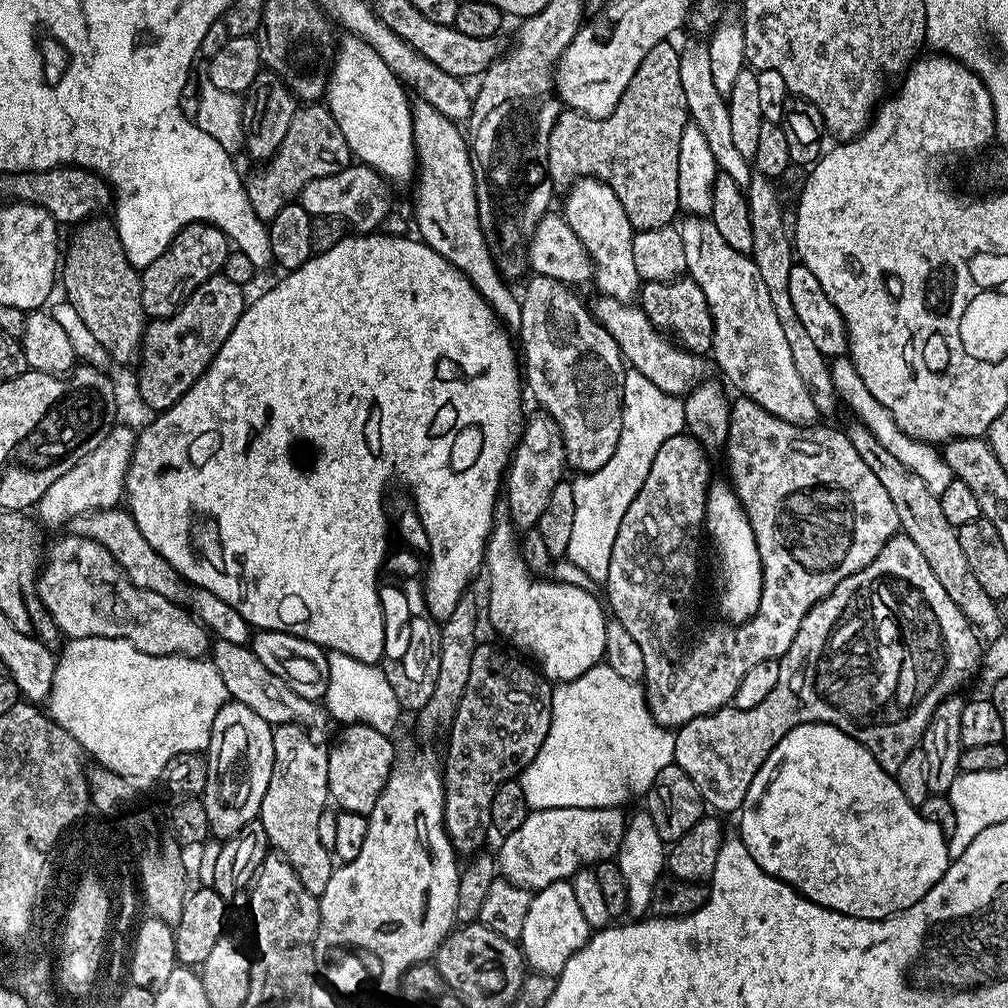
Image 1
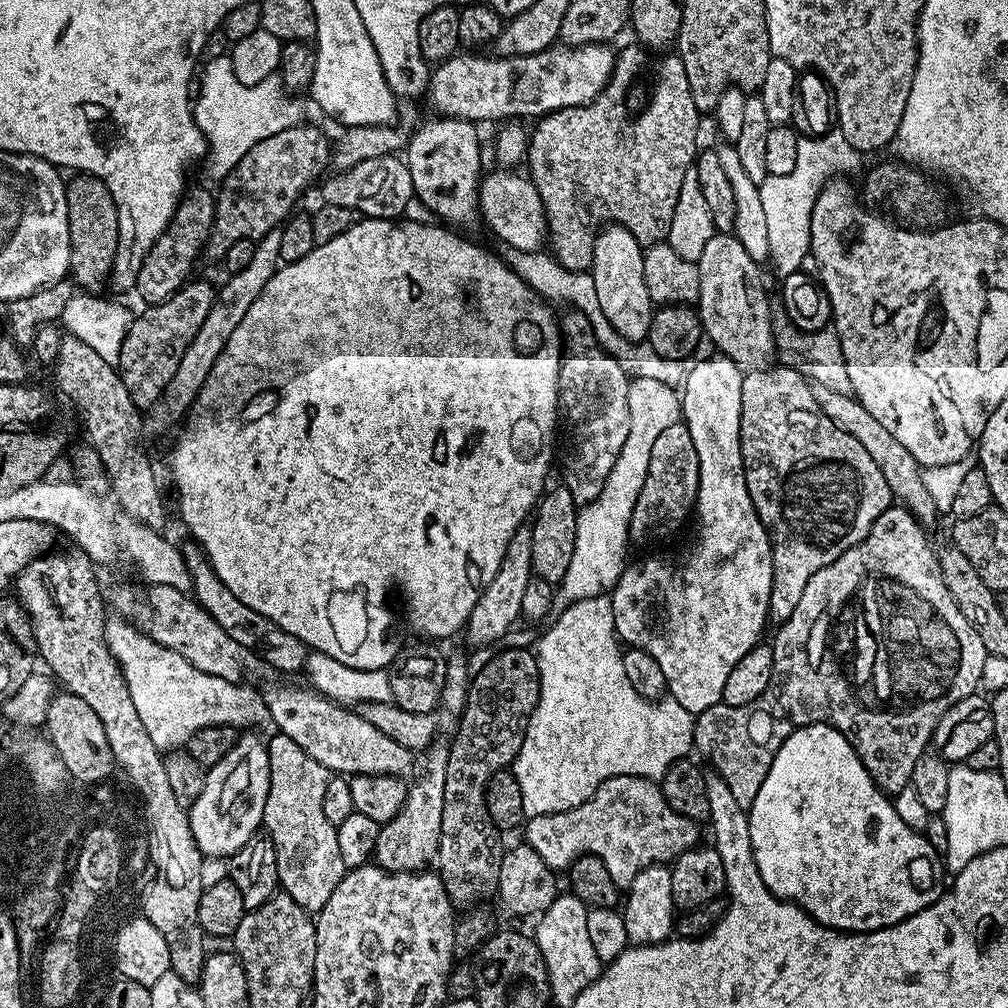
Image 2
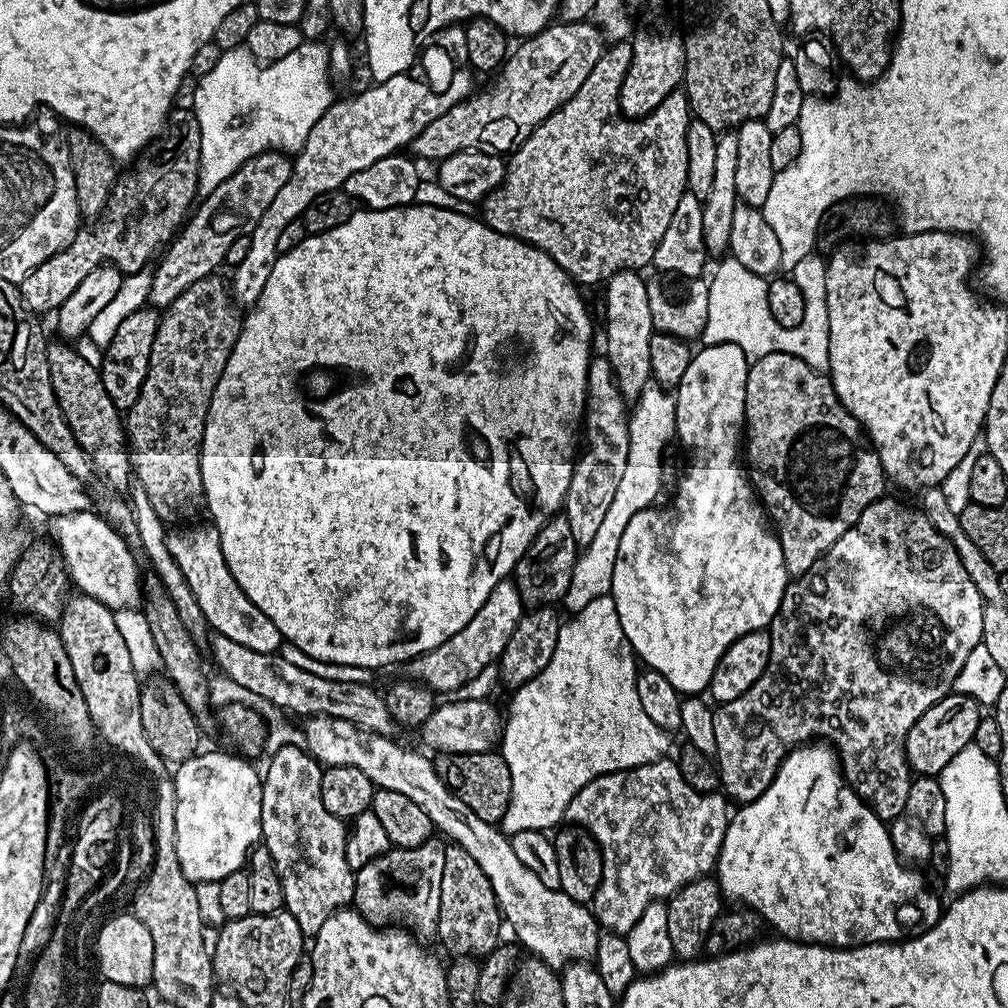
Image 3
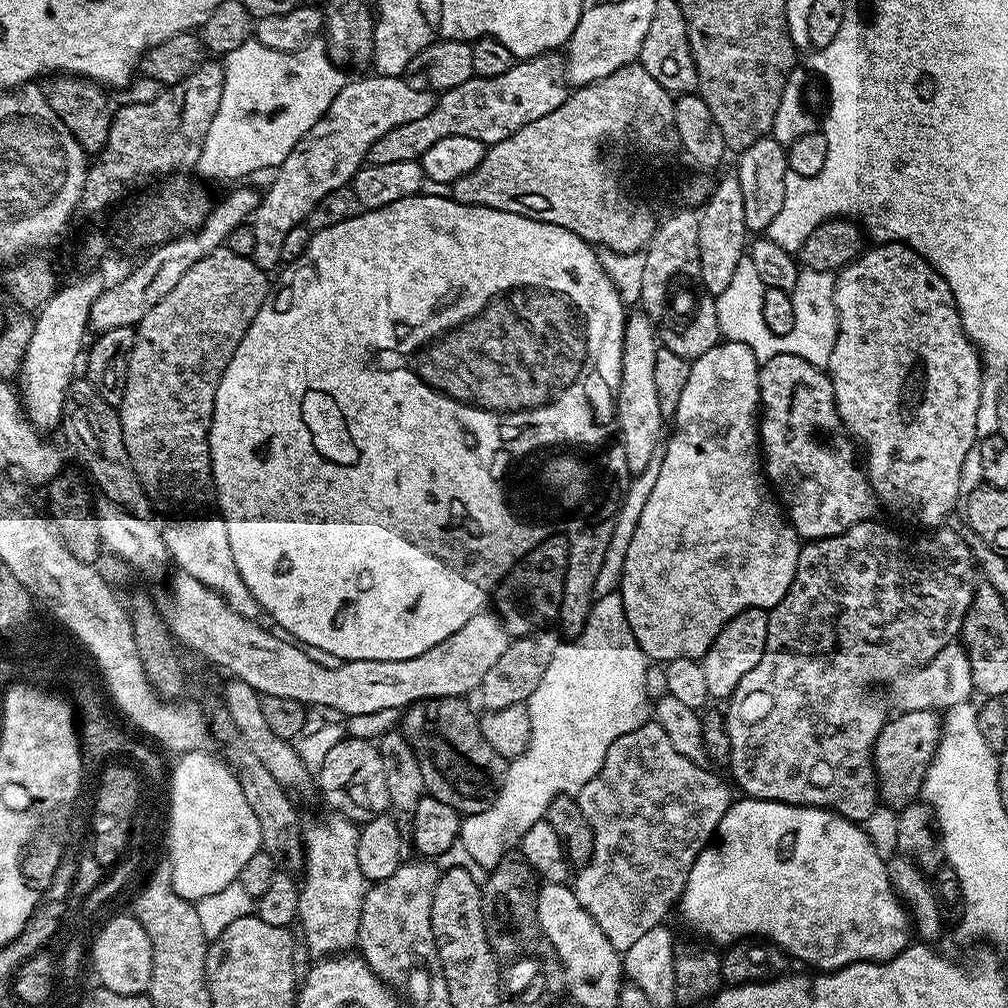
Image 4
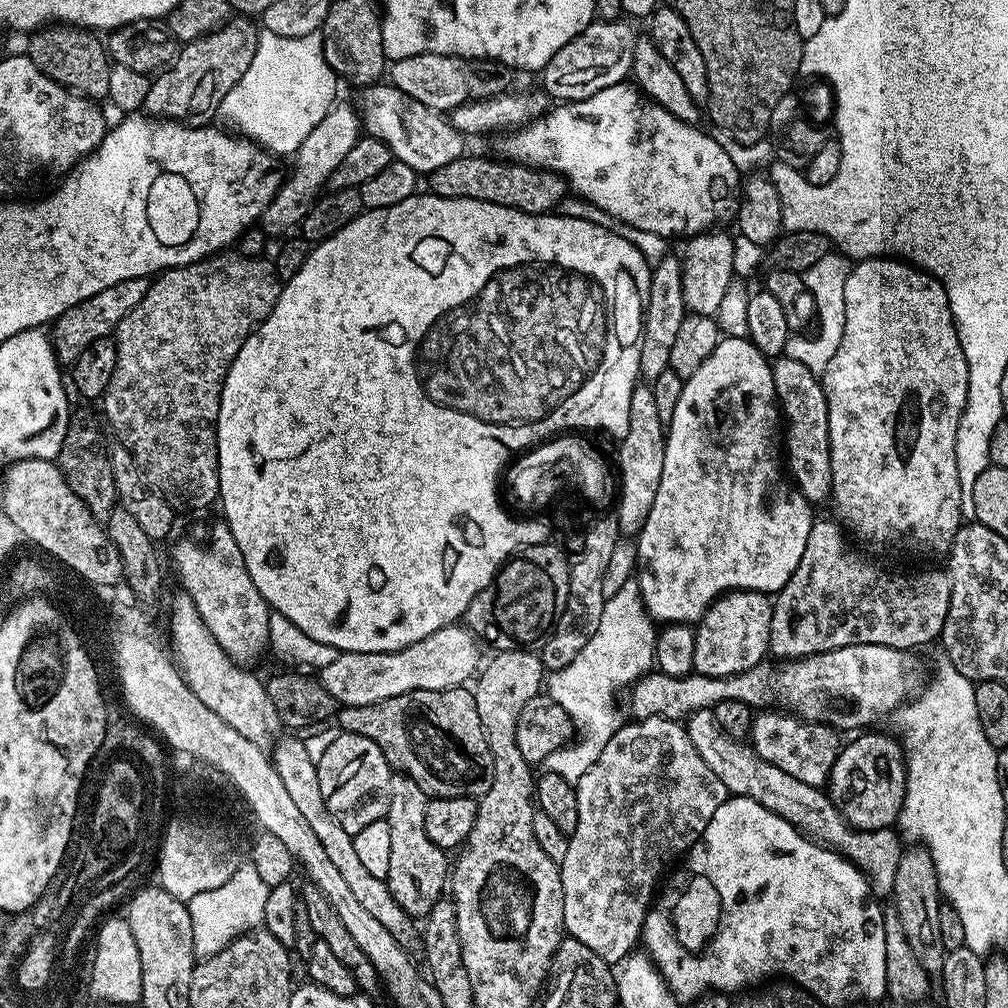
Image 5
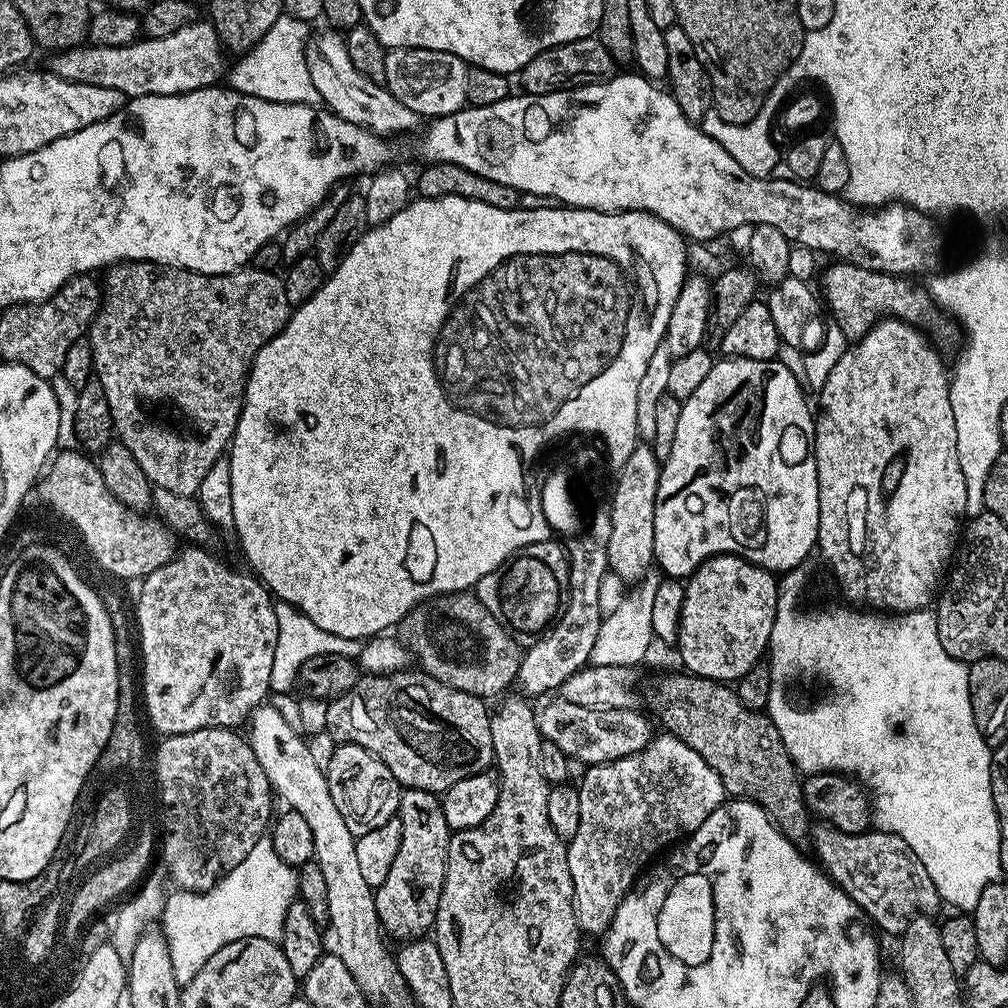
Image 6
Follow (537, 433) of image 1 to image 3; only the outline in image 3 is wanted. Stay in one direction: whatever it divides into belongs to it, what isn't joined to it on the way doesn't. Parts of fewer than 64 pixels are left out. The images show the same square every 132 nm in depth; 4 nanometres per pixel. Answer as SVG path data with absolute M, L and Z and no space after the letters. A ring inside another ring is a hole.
M511 579L498 582L490 598L486 598L482 610L478 610L478 614L474 614L474 618L470 618L470 622L466 622L466 626L458 630L458 634L454 634L454 638L446 638L442 646L407 661L406 669L408 668L409 672L407 675L413 681L431 689L433 693L459 693L456 691L463 684L470 683L475 676L482 675L491 664L493 667L499 661L500 655L506 650L506 642L510 642L510 634L514 634L514 626L518 626L525 611L515 583Z

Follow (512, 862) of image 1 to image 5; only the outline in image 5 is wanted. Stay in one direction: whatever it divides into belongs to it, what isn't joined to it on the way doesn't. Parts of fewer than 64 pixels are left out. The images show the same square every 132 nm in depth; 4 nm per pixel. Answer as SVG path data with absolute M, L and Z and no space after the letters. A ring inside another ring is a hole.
M661 716L621 723L598 760L574 785L578 824L570 835L566 858L559 864L564 891L564 930L582 942L582 946L590 946L598 958L616 966L627 960L641 943L644 919L666 873L700 841L710 818L714 818L714 810L730 794L718 782L714 770L702 762L698 750L694 750L687 727L681 721Z

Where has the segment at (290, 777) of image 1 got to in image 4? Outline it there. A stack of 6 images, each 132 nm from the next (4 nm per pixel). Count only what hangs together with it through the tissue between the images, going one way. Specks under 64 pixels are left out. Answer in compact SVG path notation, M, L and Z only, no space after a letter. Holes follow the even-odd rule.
M332 814L329 817L321 824L305 827L302 832L304 867L299 881L298 928L304 931L303 943L316 958L344 954L357 947L360 911L366 891L356 853L360 828L345 816Z

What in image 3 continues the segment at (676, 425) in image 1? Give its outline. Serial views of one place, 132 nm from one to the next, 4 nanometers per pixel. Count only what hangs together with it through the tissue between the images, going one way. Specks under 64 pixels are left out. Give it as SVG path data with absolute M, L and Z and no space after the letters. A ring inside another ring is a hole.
M659 386L644 388L640 397L631 405L628 429L630 430L630 454L626 458L626 471L622 473L622 483L618 485L618 491L610 501L610 510L606 513L606 518L602 518L594 542L590 542L590 546L577 555L574 574L570 578L570 586L562 601L563 607L568 607L567 611L572 614L580 612L582 606L590 606L590 602L594 602L594 598L602 598L611 593L614 562L618 559L618 546L622 542L622 533L626 531L626 526L629 524L630 518L634 518L634 514L651 508L657 503L656 495L659 494L660 487L664 484L664 451L667 450L671 440L677 439L675 395L669 389Z

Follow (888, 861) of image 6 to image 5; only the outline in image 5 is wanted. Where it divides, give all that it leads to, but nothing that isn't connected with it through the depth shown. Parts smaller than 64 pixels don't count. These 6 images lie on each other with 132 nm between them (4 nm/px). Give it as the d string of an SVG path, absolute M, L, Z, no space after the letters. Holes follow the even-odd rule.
M711 711L692 713L686 721L686 727L690 742L694 744L694 750L698 750L702 762L706 762L710 770L714 770L718 782L726 786L729 794L751 798L754 802L766 806L766 810L790 822L790 826L804 833L809 840L839 852L845 860L849 860L854 867L859 868L860 873L868 879L868 887L875 895L877 892L878 895L886 898L892 896L892 887L905 845L900 844L901 837L891 827L869 832L860 832L852 828L844 820L839 809L832 804L829 793L823 787L815 788L806 786L806 782L798 782L798 778L786 774L786 770L778 770L778 766L763 760L752 749L751 743L730 738L730 734L726 734L716 725Z

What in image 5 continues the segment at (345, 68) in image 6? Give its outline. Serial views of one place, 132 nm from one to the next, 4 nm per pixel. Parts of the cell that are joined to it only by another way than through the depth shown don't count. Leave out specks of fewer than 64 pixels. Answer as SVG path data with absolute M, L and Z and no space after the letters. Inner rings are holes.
M391 83L369 84L360 96L359 111L362 113L362 128L367 135L378 138L390 146L393 157L418 174L430 174L446 162L465 155L466 137L452 125L447 115L435 112L430 106L410 98Z

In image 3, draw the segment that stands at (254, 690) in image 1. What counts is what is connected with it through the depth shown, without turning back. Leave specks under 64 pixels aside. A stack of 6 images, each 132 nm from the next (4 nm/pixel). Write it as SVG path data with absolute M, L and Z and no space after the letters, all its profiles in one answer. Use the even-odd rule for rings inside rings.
M309 716L303 721L304 742L307 751L311 752L321 765L324 766L354 766L370 778L370 782L376 788L394 790L398 794L406 794L410 802L415 802L417 806L422 806L426 814L430 814L430 822L433 829L441 837L449 836L449 841L455 842L478 866L482 866L482 874L490 878L490 886L496 895L496 901L500 907L501 917L512 927L512 932L528 947L527 951L533 956L537 956L542 962L546 962L552 968L560 970L573 962L588 962L595 957L598 950L598 938L601 934L601 927L596 922L596 917L592 914L591 907L578 903L570 898L559 888L551 888L544 885L526 866L522 866L522 861L518 859L518 854L514 854L512 841L497 825L486 822L462 802L452 791L444 785L443 778L436 773L435 763L431 759L427 760L420 752L404 752L400 744L395 744L392 736L383 736L367 732L354 722L336 720L332 716Z

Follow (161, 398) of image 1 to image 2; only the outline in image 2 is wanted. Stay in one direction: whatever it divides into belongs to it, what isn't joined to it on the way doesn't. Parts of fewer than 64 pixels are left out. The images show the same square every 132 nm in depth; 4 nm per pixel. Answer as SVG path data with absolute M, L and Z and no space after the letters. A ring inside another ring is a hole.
M189 279L169 300L145 307L145 312L137 315L126 330L118 371L136 408L151 408L164 393L170 378L174 378L174 370L178 370L178 362L182 362L182 354L186 354L186 346L194 342L194 334L202 330L202 322L206 322L210 306L214 306L218 299L214 284L212 288L210 281L196 279Z

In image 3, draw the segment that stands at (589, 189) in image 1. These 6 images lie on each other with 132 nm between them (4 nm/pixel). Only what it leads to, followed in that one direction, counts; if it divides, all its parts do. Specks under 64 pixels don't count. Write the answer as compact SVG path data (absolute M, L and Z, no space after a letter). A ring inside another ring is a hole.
M639 271L616 272L606 282L604 292L604 340L608 343L606 358L616 375L616 385L620 388L625 401L634 402L642 394L642 390L649 387L652 380L650 370L650 338L654 331L650 318L650 302L648 301L648 286L645 277Z

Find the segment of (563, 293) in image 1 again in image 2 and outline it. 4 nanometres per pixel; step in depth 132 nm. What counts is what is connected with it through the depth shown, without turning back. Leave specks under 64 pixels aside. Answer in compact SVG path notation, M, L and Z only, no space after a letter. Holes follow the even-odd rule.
M568 310L558 323L566 341L566 355L560 361L560 403L562 440L564 453L558 456L558 472L564 475L563 487L574 494L574 502L583 506L594 502L614 470L622 446L626 446L626 434L630 434L630 377L623 372L619 360L610 357L600 348L589 331L589 322L583 313Z

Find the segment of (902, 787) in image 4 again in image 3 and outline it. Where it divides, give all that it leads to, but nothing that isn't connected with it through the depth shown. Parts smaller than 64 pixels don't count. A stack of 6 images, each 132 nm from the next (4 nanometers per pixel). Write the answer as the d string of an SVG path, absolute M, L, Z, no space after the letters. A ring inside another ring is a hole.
M949 694L934 702L918 722L910 728L906 738L908 767L915 775L937 777L946 763L975 741L978 722L982 718L982 706L974 698Z

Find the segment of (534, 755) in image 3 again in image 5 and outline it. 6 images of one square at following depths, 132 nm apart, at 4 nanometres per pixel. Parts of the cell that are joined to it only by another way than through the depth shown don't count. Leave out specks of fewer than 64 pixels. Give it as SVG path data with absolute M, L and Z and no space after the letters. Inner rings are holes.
M630 579L612 596L607 597L598 622L598 630L582 646L582 654L562 670L551 673L546 680L547 695L552 697L582 732L580 744L569 743L544 759L543 767L562 779L578 781L601 756L606 744L619 730L622 717L612 704L616 692L636 683L653 671L656 659L656 634L658 628L644 605L644 595L635 579Z

